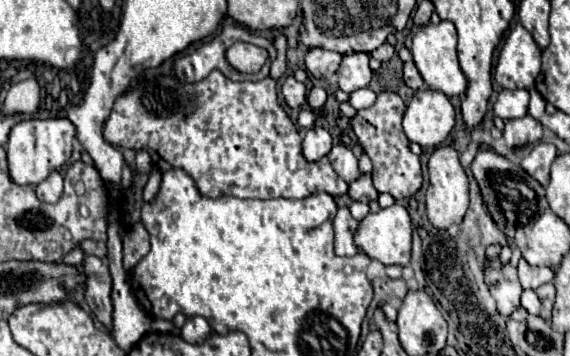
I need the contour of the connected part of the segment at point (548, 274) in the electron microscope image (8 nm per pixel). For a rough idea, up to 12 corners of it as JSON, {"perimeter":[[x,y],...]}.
{"perimeter":[[518,264],[522,288],[536,290],[554,280],[552,268]]}

